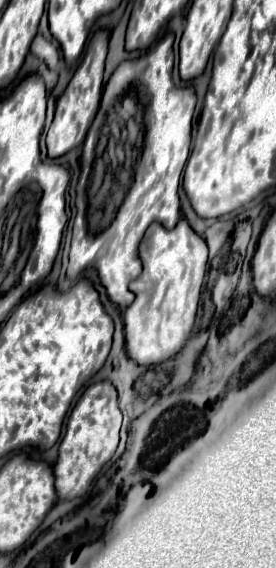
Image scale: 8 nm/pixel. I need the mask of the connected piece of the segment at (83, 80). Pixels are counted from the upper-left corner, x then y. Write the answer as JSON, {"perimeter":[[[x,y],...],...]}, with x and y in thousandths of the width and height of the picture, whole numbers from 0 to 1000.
{"perimeter":[[[355,51],[333,69],[312,79],[304,100],[283,114],[283,121],[268,125],[246,153],[232,157],[232,164],[217,167],[210,181],[203,181],[203,202],[196,213],[174,227],[167,238],[167,255],[174,255],[174,276],[217,276],[239,266],[254,266],[261,259],[290,255],[312,241],[312,231],[348,202],[355,181],[362,181],[362,164],[370,164],[370,132],[377,132],[377,104],[384,104],[384,90],[391,90],[391,55]]]}

